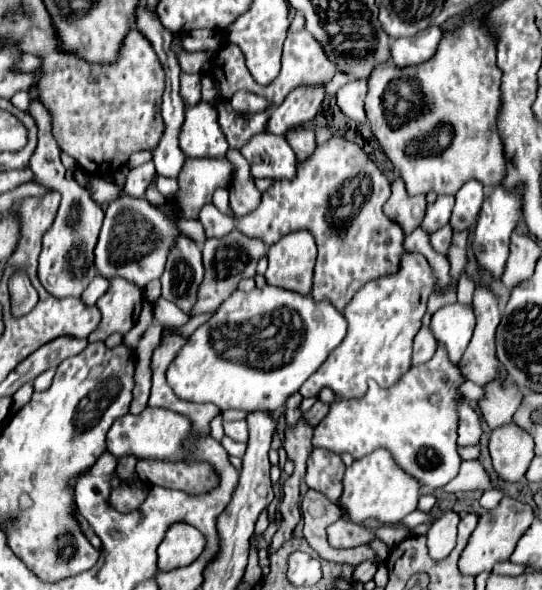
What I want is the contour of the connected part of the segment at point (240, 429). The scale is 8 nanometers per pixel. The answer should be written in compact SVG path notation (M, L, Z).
M243 419L243 421L229 421L229 423L225 421L223 427L225 427L225 435L231 437L233 441L247 443L247 439L249 439L249 429L247 429L247 421L245 421L245 419Z

